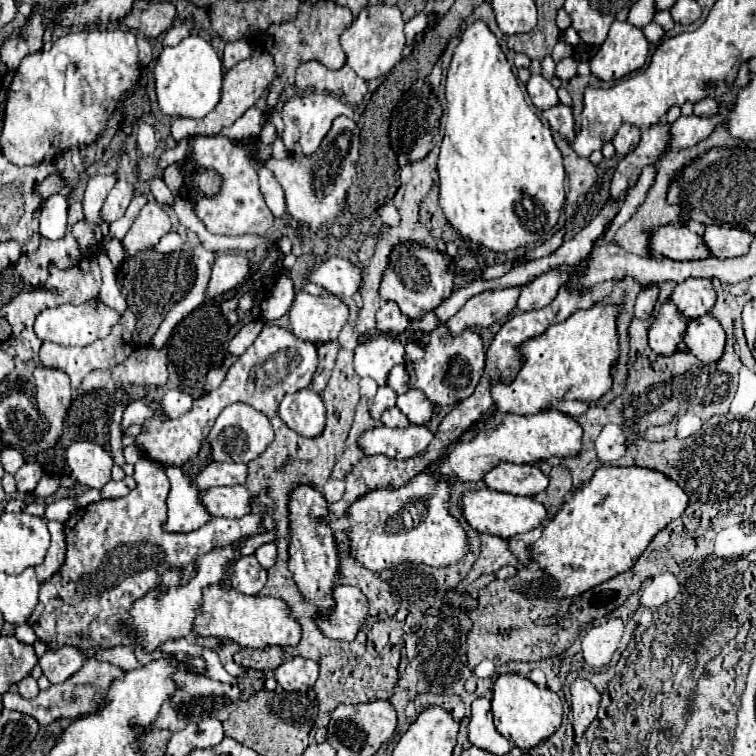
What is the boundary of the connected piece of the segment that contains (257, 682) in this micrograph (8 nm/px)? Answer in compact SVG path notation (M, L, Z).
M246 668L246 670L242 670L242 674L238 676L238 682L240 682L240 698L242 700L246 700L246 698L250 698L254 692L258 692L258 690L262 690L264 688L264 674L260 672L260 670L250 670L250 668Z

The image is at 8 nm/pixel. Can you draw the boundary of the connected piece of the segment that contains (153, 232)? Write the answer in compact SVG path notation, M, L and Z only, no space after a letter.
M148 202L122 240L124 258L132 258L140 250L154 248L160 242L160 238L168 232L170 232L168 214L156 202Z

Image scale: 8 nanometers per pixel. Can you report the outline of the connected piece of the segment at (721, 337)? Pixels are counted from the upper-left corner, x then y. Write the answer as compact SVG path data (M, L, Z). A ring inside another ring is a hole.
M710 314L690 320L684 332L684 344L688 346L688 350L706 364L720 360L724 352L724 342L726 342L726 334L720 322Z

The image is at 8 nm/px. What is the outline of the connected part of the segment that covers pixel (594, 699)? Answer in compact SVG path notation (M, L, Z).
M576 678L572 684L572 716L574 732L584 734L586 728L594 722L600 706L600 692L586 678Z

